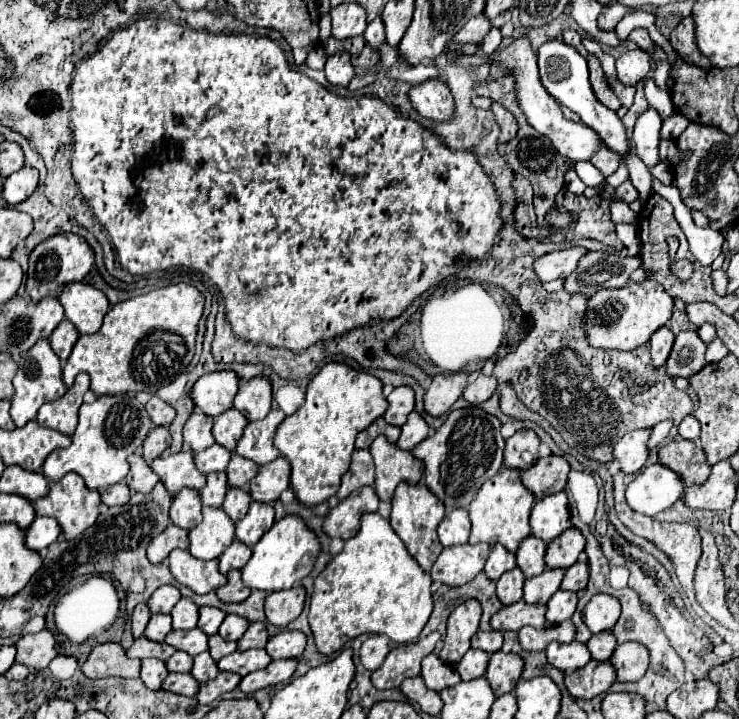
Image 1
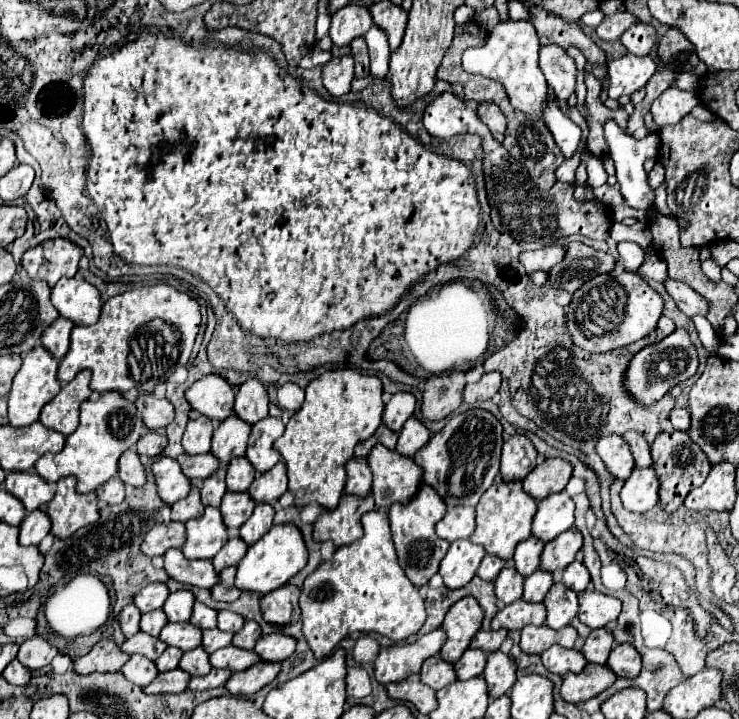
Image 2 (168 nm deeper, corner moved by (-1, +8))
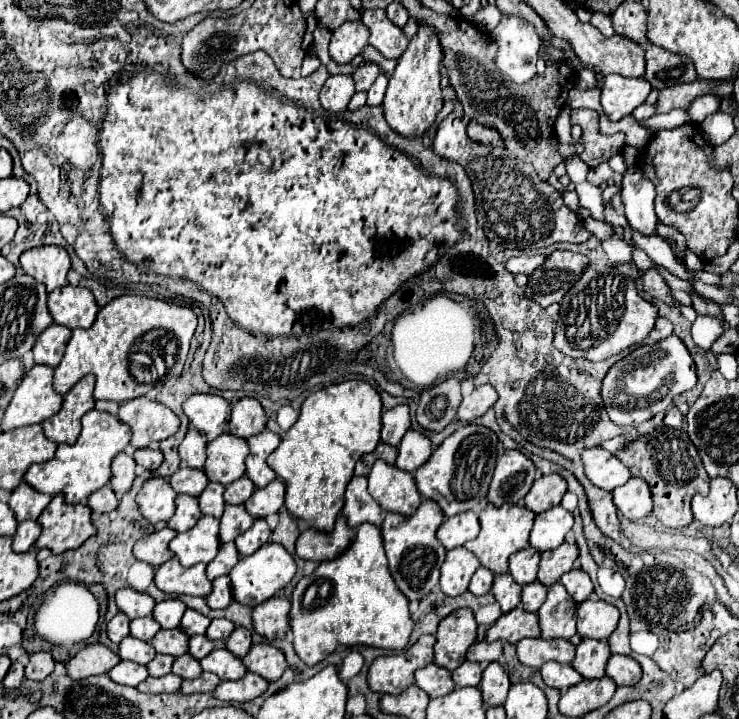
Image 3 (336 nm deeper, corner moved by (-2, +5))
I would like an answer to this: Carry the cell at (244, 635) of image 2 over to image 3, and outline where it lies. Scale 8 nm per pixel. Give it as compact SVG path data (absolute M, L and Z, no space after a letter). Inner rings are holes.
M235 628L233 634L227 638L227 650L233 652L235 656L243 658L251 648L251 632L247 628Z

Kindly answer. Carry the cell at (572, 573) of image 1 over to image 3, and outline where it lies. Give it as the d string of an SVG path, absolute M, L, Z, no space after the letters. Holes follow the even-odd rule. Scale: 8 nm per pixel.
M573 568L571 572L563 574L561 576L561 584L567 588L569 596L577 604L581 604L583 600L587 600L589 594L593 592L593 582L591 582L591 578L581 568Z

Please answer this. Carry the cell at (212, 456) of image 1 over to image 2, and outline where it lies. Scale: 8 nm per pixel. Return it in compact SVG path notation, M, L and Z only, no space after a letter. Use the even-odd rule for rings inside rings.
M204 453L204 455L188 455L186 457L186 461L180 465L182 467L182 473L190 479L190 481L194 481L194 479L206 479L206 477L210 477L216 469L218 469L218 461L214 461L216 457L212 457L210 453Z

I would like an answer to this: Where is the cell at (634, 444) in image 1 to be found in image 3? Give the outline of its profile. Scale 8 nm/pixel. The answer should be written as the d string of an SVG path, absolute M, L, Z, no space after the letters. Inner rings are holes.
M601 446L589 448L587 452L583 452L581 458L585 464L587 478L603 490L611 492L631 478L629 468L623 462L619 462L619 458L615 454L607 452Z

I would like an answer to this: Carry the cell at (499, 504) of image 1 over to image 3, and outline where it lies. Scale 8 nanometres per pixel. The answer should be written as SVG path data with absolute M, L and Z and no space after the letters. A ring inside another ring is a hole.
M487 504L479 514L479 522L481 522L479 536L475 540L469 540L465 548L473 552L479 558L481 566L489 568L491 572L495 574L509 572L509 556L529 546L529 534L533 528L533 520L535 520L535 512L531 512L523 504L501 504L501 506Z

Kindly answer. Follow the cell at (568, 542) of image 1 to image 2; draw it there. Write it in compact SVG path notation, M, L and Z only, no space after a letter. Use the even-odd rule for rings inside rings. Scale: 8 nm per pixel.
M570 529L562 533L562 537L558 537L556 541L546 543L540 567L550 573L562 571L576 559L580 547L582 547L582 533L578 529Z

